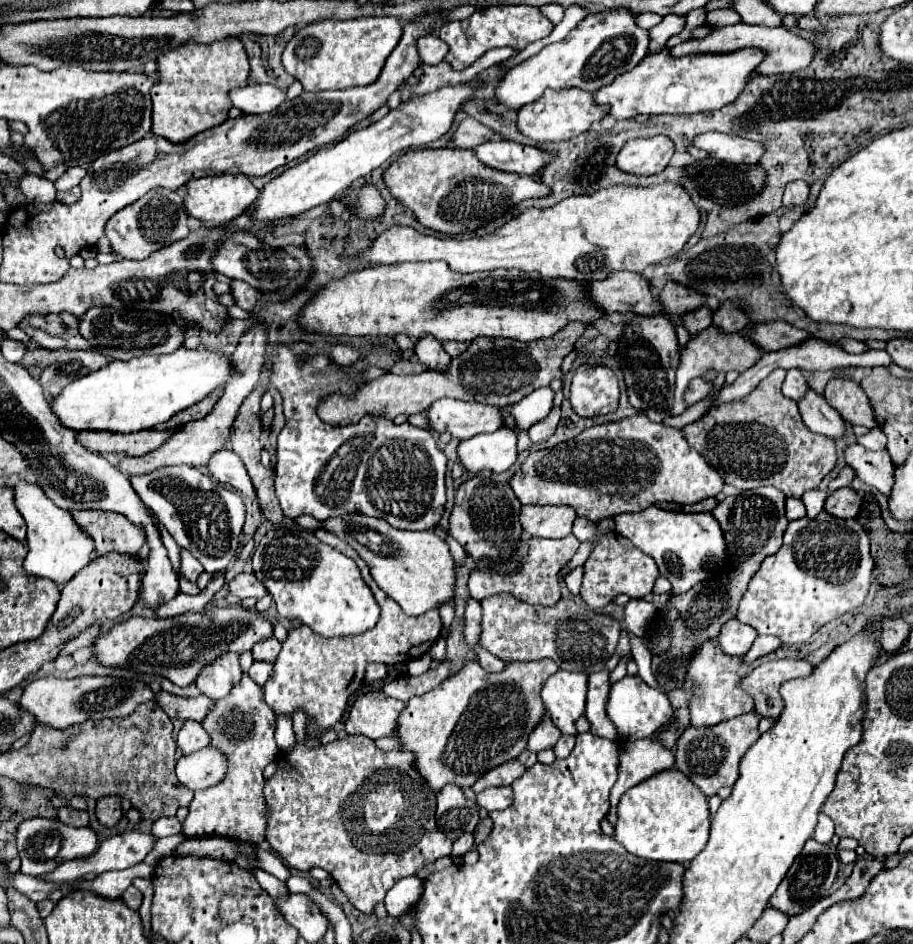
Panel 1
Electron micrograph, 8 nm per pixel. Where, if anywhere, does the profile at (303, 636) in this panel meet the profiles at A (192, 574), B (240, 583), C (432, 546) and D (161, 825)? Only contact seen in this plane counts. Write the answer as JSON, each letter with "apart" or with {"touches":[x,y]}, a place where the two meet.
{"A":"apart","B":"apart","C":{"touches":[372,577]},"D":"apart"}

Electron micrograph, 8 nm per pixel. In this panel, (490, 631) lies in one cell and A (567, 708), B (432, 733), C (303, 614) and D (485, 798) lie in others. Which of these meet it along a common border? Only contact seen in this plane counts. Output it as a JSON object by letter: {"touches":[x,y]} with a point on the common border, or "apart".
{"A":{"touches":[574,671]},"B":{"touches":[535,660]},"C":"apart","D":"apart"}

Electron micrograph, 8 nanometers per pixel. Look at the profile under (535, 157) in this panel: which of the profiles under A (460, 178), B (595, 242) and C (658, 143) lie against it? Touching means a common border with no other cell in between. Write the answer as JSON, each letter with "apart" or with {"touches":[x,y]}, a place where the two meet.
{"A":{"touches":[500,169]},"B":"apart","C":"apart"}

